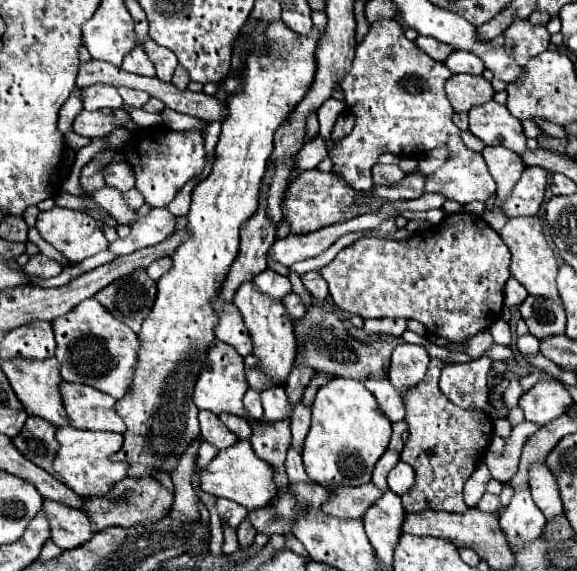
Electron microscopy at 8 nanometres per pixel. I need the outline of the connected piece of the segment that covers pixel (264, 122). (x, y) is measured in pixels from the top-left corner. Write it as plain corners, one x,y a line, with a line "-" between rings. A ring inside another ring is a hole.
275,21
267,29
267,39
269,39
269,47
265,47
261,55
251,55
247,59
247,71
245,71
247,77
245,77
243,93
231,95
227,99
229,117
223,123
223,131
217,143
217,159
213,165
213,173
193,189
193,201
187,215
189,219
187,229
191,229
191,237
181,247
175,249
175,253
171,255
173,267
157,281
155,305
139,331
141,349
137,353
133,381
125,397
115,403
117,415
125,421
127,429
123,433
125,443
115,455
111,455
111,461
127,463
129,465
127,477
133,479
151,477
153,471
171,473
177,467
177,461
185,453
185,449
193,441
201,439
199,421
197,421
199,409
193,403
193,387
197,375
205,365
207,349
215,339
213,329
217,325
217,315
211,309
211,299
221,289
229,265
237,257
241,223
245,223
245,219
249,219
257,209
261,179
265,175
269,157
273,153
273,133
285,121
285,117
295,109
295,105
305,97
315,77
315,49
319,41
317,29
313,29
307,37
299,37
289,27
285,27
283,21

